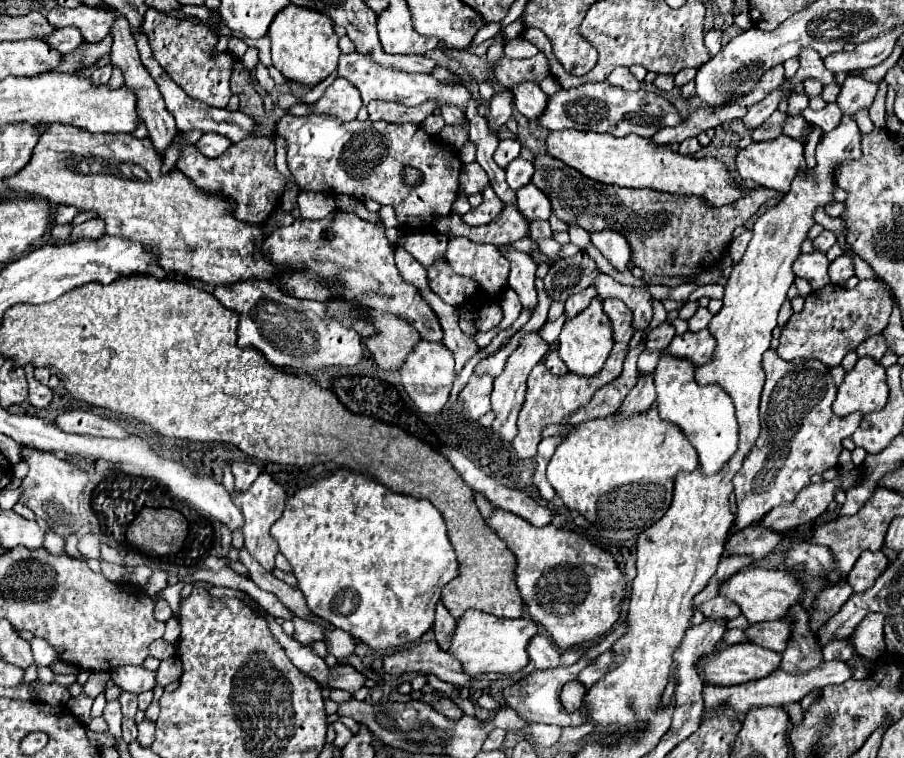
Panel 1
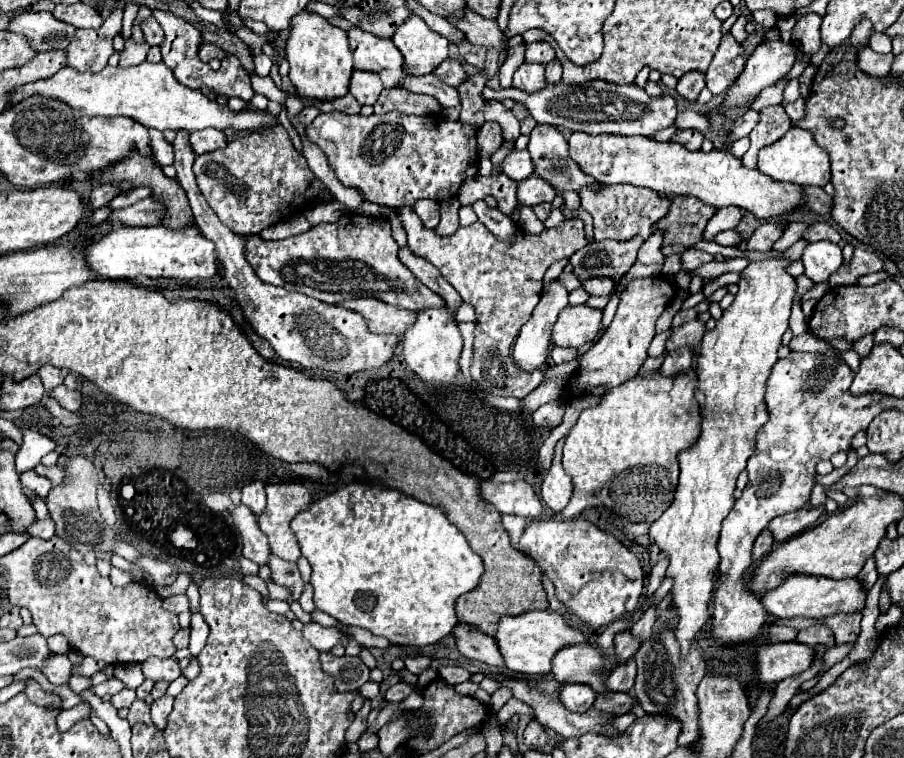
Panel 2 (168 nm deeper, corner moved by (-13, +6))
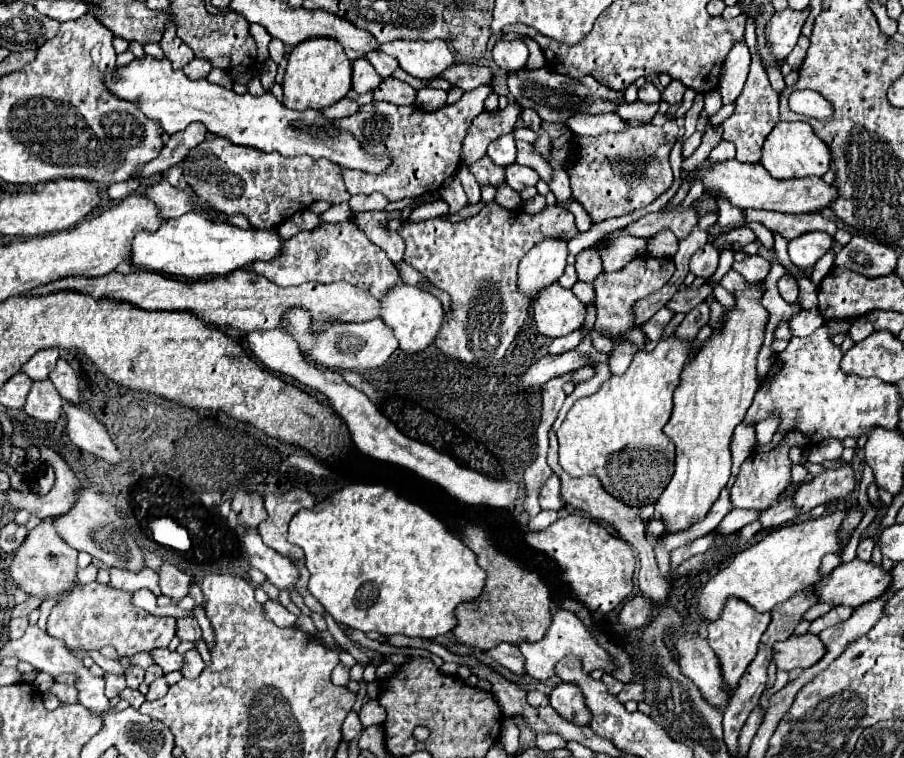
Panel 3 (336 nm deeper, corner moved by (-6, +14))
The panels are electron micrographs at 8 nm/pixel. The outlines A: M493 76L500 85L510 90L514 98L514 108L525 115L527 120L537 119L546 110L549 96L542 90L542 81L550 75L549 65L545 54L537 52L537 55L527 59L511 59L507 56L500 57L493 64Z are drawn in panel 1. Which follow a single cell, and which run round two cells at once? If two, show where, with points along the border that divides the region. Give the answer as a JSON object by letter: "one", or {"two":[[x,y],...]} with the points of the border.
{"A":{"two":[[540,85],[534,81],[526,80],[509,89]]}}

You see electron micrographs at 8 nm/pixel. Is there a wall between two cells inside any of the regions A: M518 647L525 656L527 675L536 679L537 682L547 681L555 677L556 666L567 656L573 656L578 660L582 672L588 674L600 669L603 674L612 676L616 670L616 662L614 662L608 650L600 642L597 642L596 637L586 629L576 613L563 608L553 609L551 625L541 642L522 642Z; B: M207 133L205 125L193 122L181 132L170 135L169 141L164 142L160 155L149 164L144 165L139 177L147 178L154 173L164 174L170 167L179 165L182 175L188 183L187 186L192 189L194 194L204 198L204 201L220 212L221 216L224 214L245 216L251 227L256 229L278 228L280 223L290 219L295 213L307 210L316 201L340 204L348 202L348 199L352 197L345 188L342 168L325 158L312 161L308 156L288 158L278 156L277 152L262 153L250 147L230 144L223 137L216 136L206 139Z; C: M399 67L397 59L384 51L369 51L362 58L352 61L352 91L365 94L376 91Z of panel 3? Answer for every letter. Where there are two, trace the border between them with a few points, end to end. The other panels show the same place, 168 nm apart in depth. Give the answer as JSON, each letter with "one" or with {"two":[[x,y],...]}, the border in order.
{"A":"one","B":{"two":[[205,140],[197,144],[179,164]]},"C":{"two":[[362,57],[374,68],[384,79]]}}

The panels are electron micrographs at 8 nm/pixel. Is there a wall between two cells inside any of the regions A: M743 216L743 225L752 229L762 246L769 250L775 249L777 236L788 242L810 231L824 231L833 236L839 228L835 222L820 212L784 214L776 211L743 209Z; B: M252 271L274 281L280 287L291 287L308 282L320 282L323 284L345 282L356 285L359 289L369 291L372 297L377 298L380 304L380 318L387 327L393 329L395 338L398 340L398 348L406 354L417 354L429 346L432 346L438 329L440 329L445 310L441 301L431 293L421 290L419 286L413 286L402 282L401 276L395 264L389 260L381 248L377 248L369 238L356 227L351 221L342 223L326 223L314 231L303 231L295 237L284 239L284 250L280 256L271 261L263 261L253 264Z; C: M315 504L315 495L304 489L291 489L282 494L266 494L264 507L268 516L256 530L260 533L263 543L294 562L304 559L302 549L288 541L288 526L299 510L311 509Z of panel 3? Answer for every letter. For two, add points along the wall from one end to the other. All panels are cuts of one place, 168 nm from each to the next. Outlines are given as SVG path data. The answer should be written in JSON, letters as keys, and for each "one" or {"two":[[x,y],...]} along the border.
{"A":{"two":[[745,225],[752,221],[759,222],[774,237]]},"B":{"two":[[401,282],[392,285],[378,299]]},"C":"one"}

